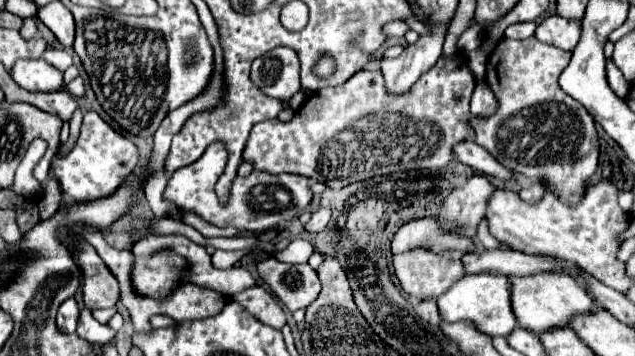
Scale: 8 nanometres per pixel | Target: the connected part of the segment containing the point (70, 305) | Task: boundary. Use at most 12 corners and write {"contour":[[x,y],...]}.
{"contour":[[67,298],[57,312],[57,328],[73,334],[79,318],[75,298]]}

